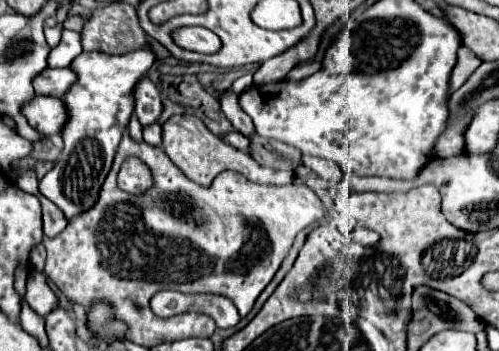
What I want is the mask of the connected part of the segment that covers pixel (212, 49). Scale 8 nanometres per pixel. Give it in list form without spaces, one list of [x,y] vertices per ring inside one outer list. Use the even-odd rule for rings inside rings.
[[[180,27],[172,33],[172,37],[174,37],[176,45],[180,45],[182,49],[206,53],[206,55],[220,51],[220,45],[222,45],[218,35],[214,35],[206,27]]]

